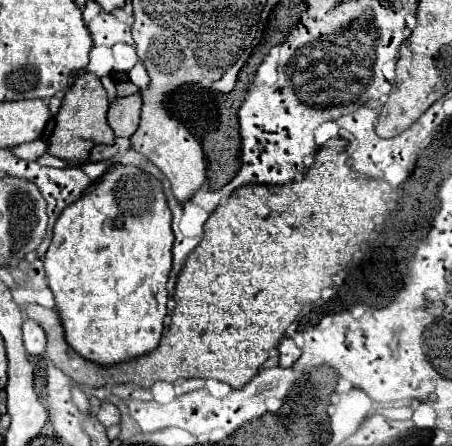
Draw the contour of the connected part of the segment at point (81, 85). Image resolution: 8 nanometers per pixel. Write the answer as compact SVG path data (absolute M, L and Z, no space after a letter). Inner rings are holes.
M80 73L74 75L74 83L64 95L62 107L56 115L56 127L50 135L50 147L48 153L64 159L70 165L82 165L86 163L92 147L96 145L114 145L114 131L110 129L106 121L106 111L108 111L108 95L106 89L102 87L100 79L92 73Z

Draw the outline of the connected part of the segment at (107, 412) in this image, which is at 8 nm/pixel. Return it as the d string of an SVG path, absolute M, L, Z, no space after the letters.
M104 401L104 403L102 403L102 407L100 407L100 409L98 409L98 413L96 413L96 419L98 419L104 427L118 425L118 423L120 423L120 411L118 411L118 407L116 407L116 405L112 405L112 403Z

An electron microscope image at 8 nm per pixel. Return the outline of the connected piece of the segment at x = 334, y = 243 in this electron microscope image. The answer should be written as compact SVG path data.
M334 137L330 141L326 141L318 155L316 155L316 163L308 169L308 173L304 175L302 181L296 181L292 185L244 185L240 189L236 189L228 201L224 205L218 205L216 211L210 215L210 219L204 223L204 237L202 241L198 243L198 247L192 251L194 253L194 259L196 263L190 263L190 255L186 259L186 265L182 269L182 275L178 277L178 283L176 283L176 293L174 293L174 301L176 301L176 309L172 311L172 317L170 317L170 327L168 327L168 333L162 337L160 341L160 347L154 349L152 353L144 355L144 357L138 357L138 359L132 359L132 361L126 361L122 365L116 365L116 367L98 367L82 357L78 357L70 347L68 343L64 341L64 335L62 335L62 325L60 325L60 319L58 319L58 313L56 309L46 309L46 307L40 307L40 305L26 305L26 317L36 321L44 333L46 333L46 339L48 339L48 345L46 345L46 357L58 367L62 369L62 373L66 373L70 379L74 379L76 383L80 385L88 385L88 387L104 387L104 385L116 385L116 383L134 383L138 387L152 387L156 381L168 381L168 383L174 383L176 379L192 379L192 377L200 377L200 379L218 379L218 381L224 381L228 385L232 385L234 389L240 389L244 387L262 367L262 363L268 359L268 353L280 345L280 341L284 339L286 335L286 329L292 325L292 321L296 321L298 313L302 311L304 303L316 303L320 299L320 293L322 289L326 287L332 287L334 283L334 275L342 269L346 269L346 265L352 261L352 255L360 249L360 245L368 239L368 233L374 231L374 217L378 215L384 215L386 209L388 209L388 201L390 201L390 193L392 193L392 187L382 181L382 179L370 179L370 177L360 177L352 165L350 165L350 157L348 157L348 141L342 139L342 137Z

